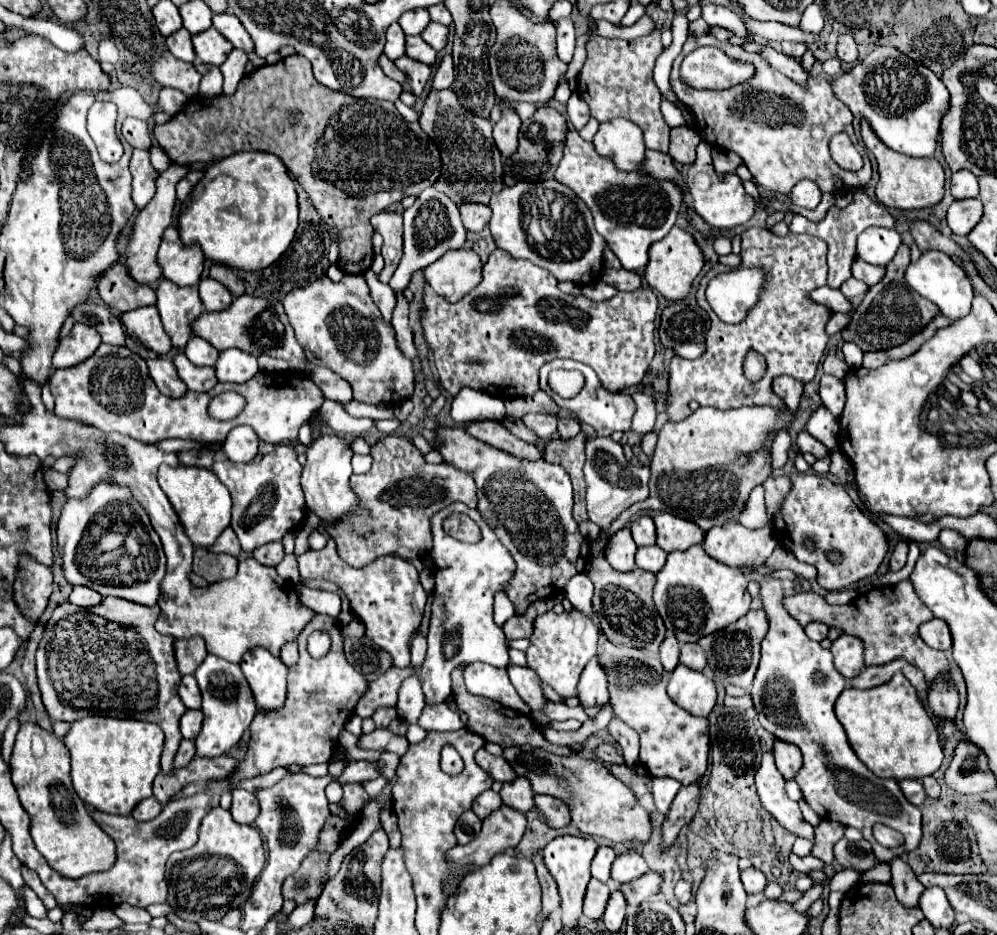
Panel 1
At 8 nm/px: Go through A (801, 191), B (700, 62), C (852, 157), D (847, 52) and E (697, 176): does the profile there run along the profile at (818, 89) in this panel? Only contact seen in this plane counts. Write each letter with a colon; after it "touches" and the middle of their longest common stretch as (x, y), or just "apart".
A: touches (807, 179)
B: touches (709, 90)
C: touches (853, 145)
D: apart
E: touches (707, 142)

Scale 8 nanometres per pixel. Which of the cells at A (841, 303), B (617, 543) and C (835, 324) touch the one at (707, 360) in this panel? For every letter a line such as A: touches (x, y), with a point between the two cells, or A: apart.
A: touches (818, 303)
B: apart
C: touches (826, 324)

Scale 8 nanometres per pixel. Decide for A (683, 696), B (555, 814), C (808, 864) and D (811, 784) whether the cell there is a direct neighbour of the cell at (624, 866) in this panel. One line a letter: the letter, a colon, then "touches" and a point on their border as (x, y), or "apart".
A: apart
B: apart
C: apart
D: apart

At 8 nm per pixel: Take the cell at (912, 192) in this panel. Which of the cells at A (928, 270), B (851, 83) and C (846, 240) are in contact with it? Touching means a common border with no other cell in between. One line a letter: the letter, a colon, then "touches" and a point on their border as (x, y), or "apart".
A: apart
B: touches (891, 147)
C: touches (883, 205)

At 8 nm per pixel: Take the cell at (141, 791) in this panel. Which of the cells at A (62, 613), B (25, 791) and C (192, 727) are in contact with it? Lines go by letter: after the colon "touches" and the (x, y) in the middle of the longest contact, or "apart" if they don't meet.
A: touches (134, 719)
B: touches (71, 777)
C: apart

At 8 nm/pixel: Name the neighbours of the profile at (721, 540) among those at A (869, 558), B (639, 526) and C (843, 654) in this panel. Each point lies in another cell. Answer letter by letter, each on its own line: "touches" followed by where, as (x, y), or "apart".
A: touches (776, 534)
B: apart
C: apart

